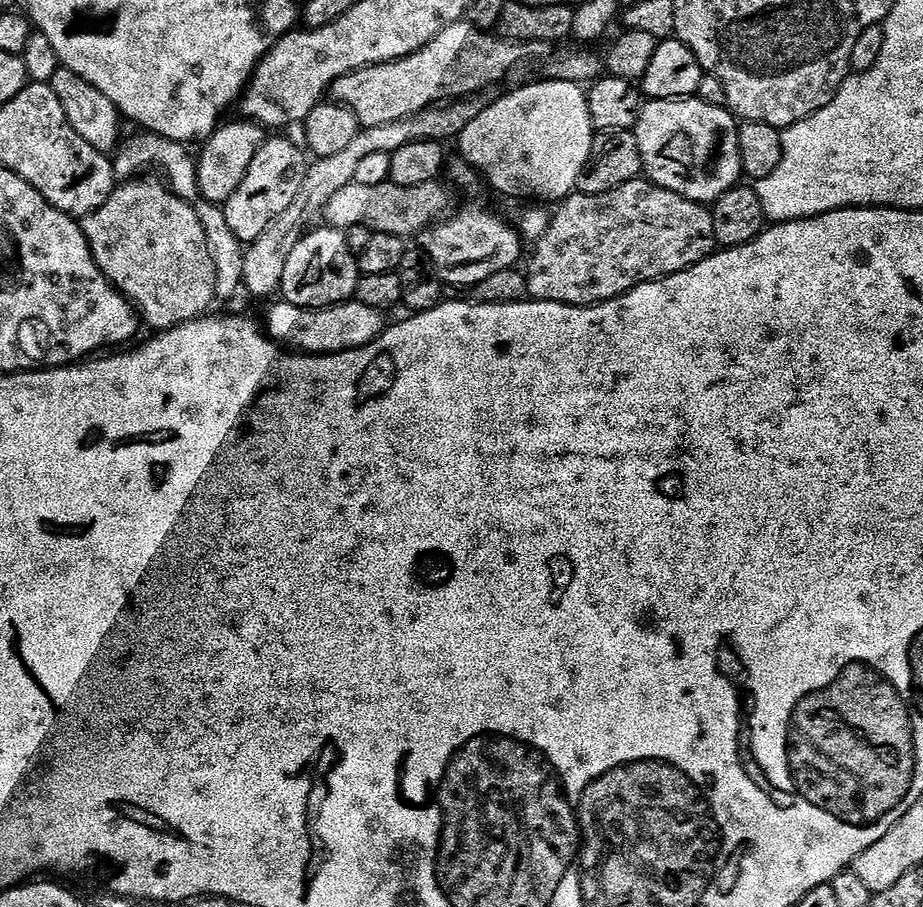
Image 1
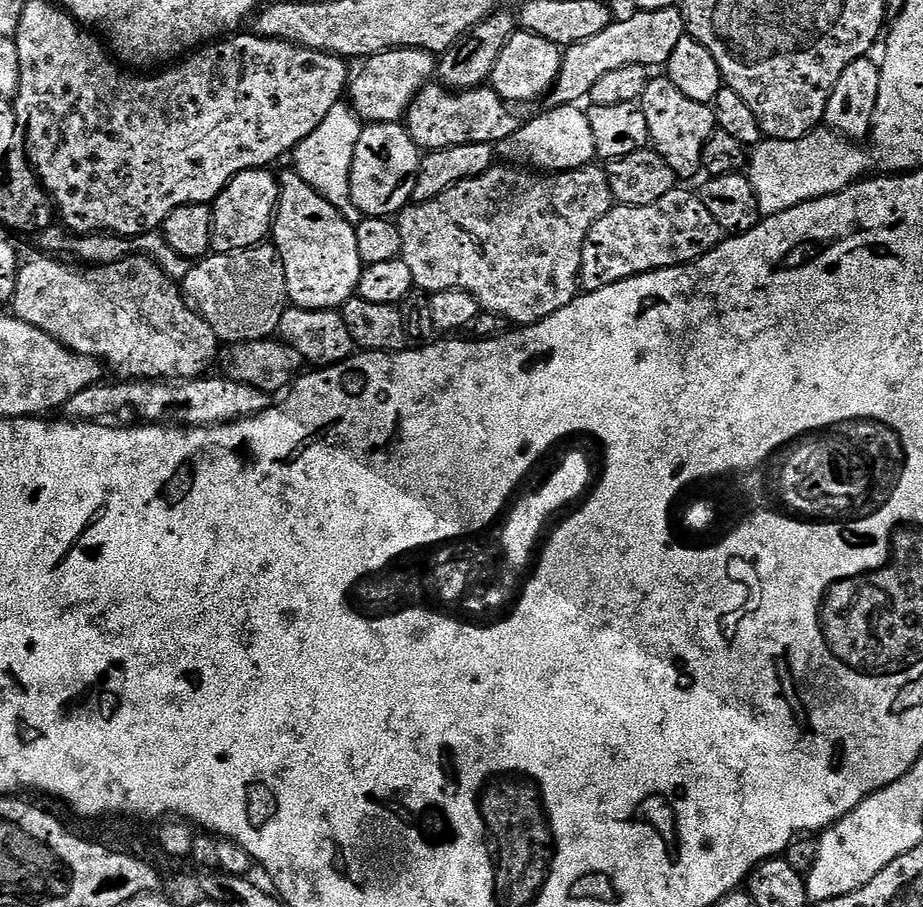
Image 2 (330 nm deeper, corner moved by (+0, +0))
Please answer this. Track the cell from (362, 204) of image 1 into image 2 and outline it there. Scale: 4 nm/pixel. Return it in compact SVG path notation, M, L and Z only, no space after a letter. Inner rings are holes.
M595 163L583 164L582 167L569 172L548 172L547 174L541 174L536 170L525 170L520 166L500 167L493 166L490 170L478 174L470 180L458 182L447 188L442 194L438 194L438 198L430 198L421 204L415 202L409 204L398 216L402 234L400 255L406 262L406 266L410 266L410 272L414 274L414 285L419 291L431 294L451 288L466 290L478 298L481 309L499 314L511 321L513 325L536 324L542 318L554 314L554 310L562 310L562 306L569 304L578 295L578 289L581 287L580 267L583 262L584 243L594 222L598 222L598 218L602 218L602 214L606 214L614 206L612 183L608 179L607 171L603 167L596 168Z

